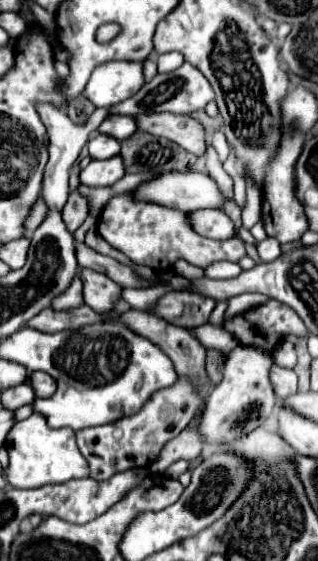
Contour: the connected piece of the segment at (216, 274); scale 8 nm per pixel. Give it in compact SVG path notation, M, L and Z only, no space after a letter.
M217 261L205 269L205 275L209 275L211 279L231 279L231 277L237 277L241 271L243 269L237 263Z

